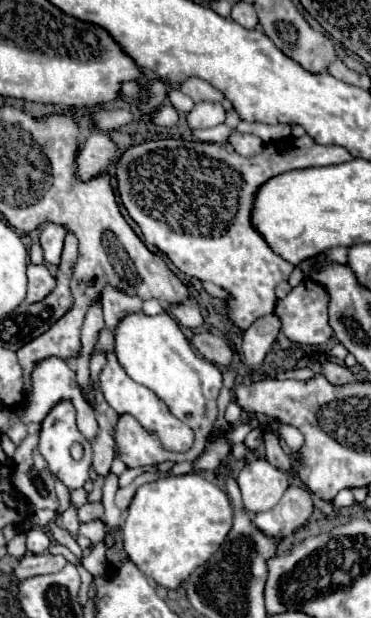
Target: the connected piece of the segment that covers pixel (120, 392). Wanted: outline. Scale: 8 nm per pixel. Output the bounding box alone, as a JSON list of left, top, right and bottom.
[99,353,193,453]

